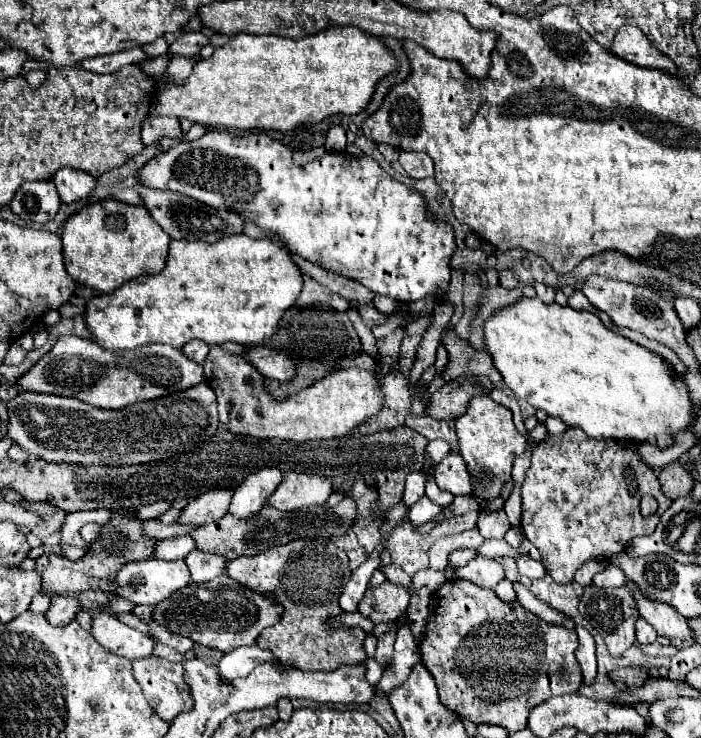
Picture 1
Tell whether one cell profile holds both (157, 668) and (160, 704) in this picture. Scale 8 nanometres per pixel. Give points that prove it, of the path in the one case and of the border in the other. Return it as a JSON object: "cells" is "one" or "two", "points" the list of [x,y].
{"cells":"one","points":[[162,694],[166,704]]}

